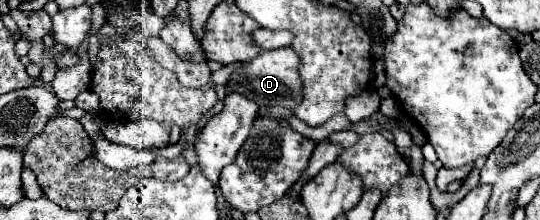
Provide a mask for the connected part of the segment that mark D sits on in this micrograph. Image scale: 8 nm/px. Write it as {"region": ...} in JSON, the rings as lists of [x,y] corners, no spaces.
{"region":[[[290,47],[272,49],[258,53],[252,61],[242,63],[228,79],[228,87],[234,93],[256,101],[258,105],[282,105],[282,107],[296,107],[302,101],[302,81],[298,75],[298,55]]]}

